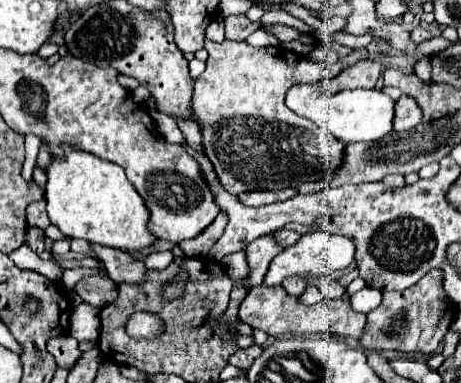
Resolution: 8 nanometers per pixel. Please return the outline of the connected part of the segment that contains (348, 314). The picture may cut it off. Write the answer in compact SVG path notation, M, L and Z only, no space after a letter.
M265 284L249 290L247 298L239 306L239 320L249 324L251 328L263 330L269 336L283 336L293 332L293 334L337 334L357 338L363 334L365 328L365 314L355 312L347 298L323 300L315 306L303 306L299 304L297 298L289 296L285 288L267 288Z

